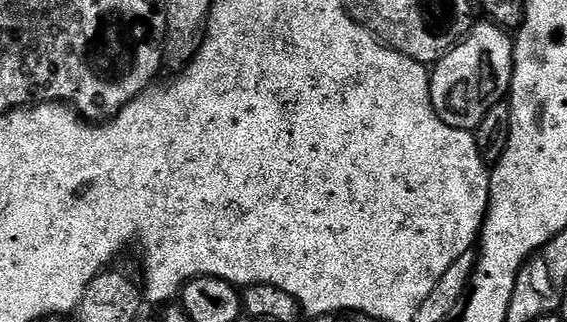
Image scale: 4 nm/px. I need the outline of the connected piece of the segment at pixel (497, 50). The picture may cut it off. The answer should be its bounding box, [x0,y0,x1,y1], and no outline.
[429,19,514,131]

